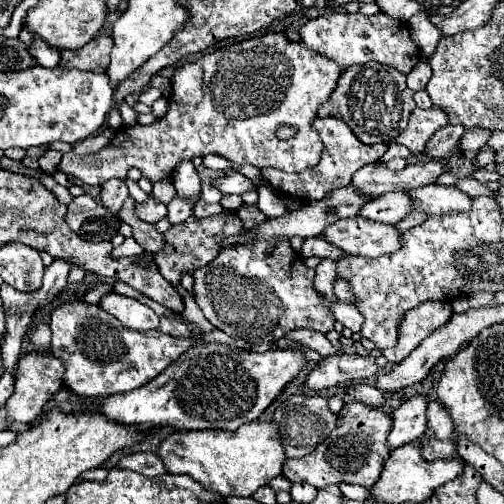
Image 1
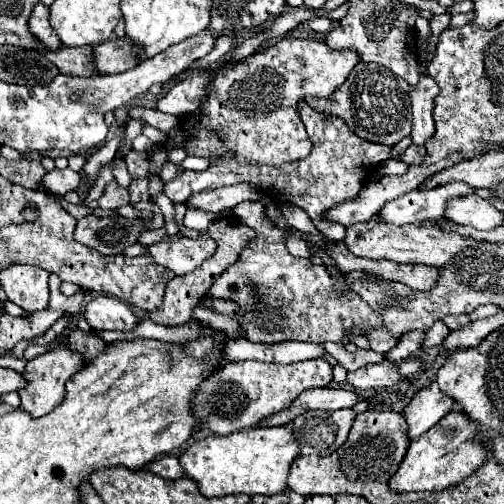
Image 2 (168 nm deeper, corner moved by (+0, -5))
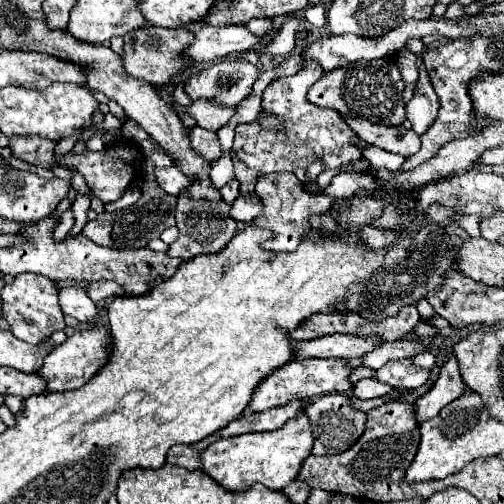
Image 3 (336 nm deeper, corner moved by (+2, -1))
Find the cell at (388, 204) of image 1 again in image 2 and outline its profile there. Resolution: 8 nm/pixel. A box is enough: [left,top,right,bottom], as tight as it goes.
[376,183,474,225]

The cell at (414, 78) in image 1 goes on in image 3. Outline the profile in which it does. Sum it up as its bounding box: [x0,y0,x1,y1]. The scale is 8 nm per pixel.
[406,67,440,135]

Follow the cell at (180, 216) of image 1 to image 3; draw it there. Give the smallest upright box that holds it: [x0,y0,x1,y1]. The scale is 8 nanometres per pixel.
[222,179,240,203]

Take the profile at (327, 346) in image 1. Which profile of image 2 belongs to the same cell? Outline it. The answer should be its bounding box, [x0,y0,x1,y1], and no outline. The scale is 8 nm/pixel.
[322,343,382,371]

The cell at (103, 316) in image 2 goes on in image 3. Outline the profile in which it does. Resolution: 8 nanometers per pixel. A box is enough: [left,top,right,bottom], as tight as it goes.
[58,285,96,321]

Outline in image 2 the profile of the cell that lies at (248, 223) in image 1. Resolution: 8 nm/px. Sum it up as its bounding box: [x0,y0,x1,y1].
[194,201,394,353]

